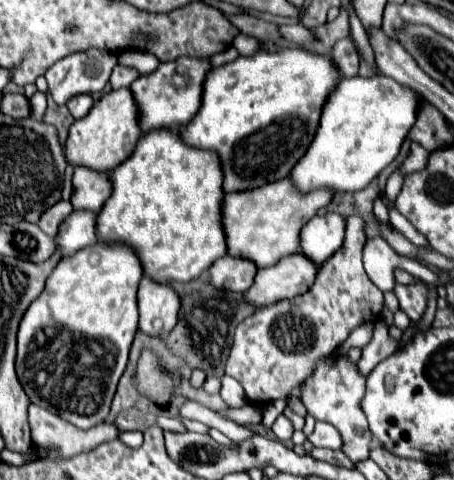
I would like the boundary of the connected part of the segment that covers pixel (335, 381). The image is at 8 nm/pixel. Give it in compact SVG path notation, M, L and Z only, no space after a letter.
M345 352L317 360L311 376L301 382L301 402L305 404L307 414L311 414L315 420L333 424L341 432L345 440L343 452L353 462L359 462L369 456L369 448L373 440L373 434L367 428L365 414L359 408L363 394L365 394L365 376L359 372L357 364L349 360Z

